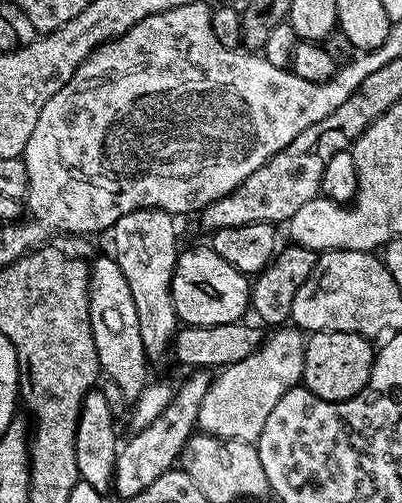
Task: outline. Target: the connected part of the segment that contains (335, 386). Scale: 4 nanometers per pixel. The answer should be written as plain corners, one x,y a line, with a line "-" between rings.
322,331
313,333
304,343
303,388
318,399
345,401
358,395
366,387
372,370
374,345
369,338
346,331

